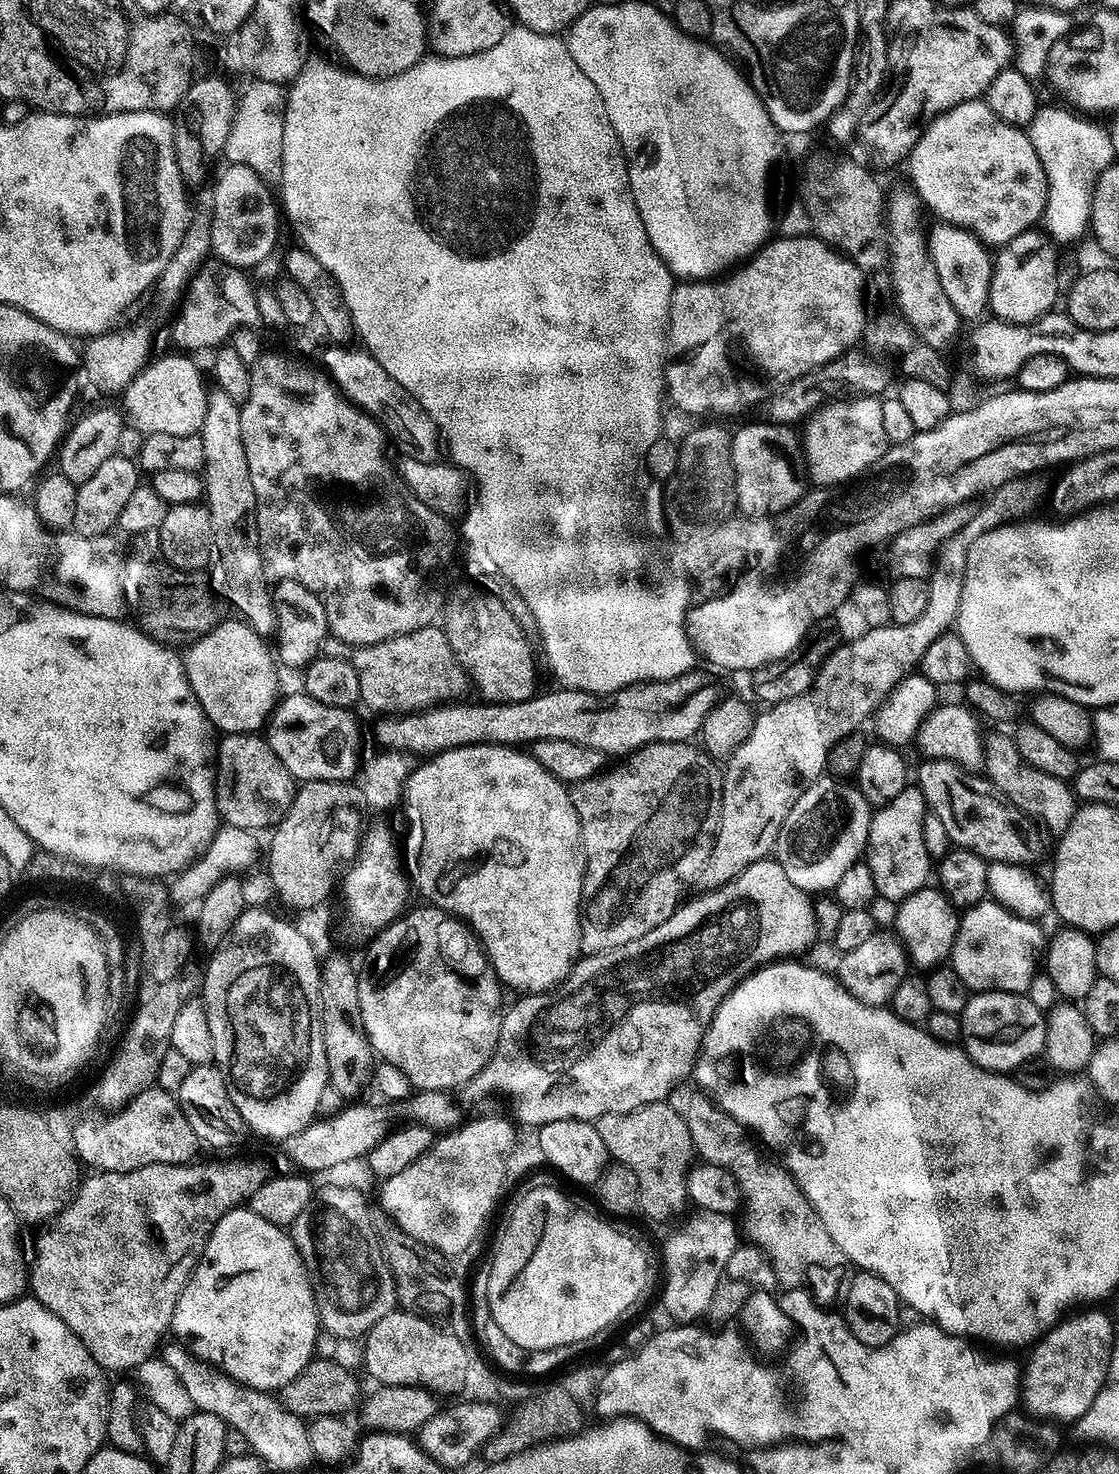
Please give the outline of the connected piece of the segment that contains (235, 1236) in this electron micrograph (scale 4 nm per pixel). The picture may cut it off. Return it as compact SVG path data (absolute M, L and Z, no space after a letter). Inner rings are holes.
M241 1206L231 1208L208 1235L208 1241L204 1247L204 1253L200 1256L199 1265L192 1271L192 1277L189 1278L188 1285L184 1287L176 1303L176 1309L172 1315L171 1331L177 1332L181 1336L177 1337L183 1341L188 1351L199 1359L219 1368L226 1376L248 1387L256 1388L258 1391L272 1394L277 1390L283 1390L314 1359L316 1335L321 1331L321 1328L320 1316L316 1312L316 1294L312 1290L312 1278L308 1268L304 1265L303 1258L298 1254L296 1243L292 1240L291 1235L281 1225L266 1222L266 1218L262 1218L252 1211L251 1207Z

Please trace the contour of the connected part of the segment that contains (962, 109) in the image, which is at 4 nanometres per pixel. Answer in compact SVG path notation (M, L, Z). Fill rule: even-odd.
M983 99L966 100L963 104L954 106L948 112L942 112L938 116L931 117L927 121L926 127L921 131L918 142L908 153L906 157L907 164L908 176L912 179L913 184L911 187L914 189L919 203L925 209L928 207L936 215L935 219L937 221L953 224L956 228L965 228L968 232L973 232L986 246L1008 244L1014 238L1018 238L1018 234L1035 229L1041 223L1044 207L1046 206L1046 198L1048 197L1048 179L1042 170L1042 162L1038 158L1038 150L1034 150L1034 146L1030 142L1025 129L1015 128L1013 124L1002 122L1002 118L998 118L998 114L994 114L994 110L990 110L990 106Z

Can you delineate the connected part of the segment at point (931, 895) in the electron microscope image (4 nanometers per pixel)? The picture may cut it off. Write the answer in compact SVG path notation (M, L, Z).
M925 886L899 901L896 912L895 935L899 936L909 961L920 970L931 970L943 965L952 955L956 941L956 931L960 925L960 916L947 896L936 886Z

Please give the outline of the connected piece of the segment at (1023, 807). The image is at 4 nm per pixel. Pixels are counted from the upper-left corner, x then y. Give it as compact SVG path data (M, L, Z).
M989 735L987 737L984 743L984 767L982 772L987 780L1016 809L1039 825L1045 833L1048 831L1063 834L1067 831L1078 807L1076 793L1072 791L1069 781L1059 780L1050 774L1042 774L1042 770L1034 770L1034 766L1025 762L1022 754L1018 754L1018 746L1011 735Z

